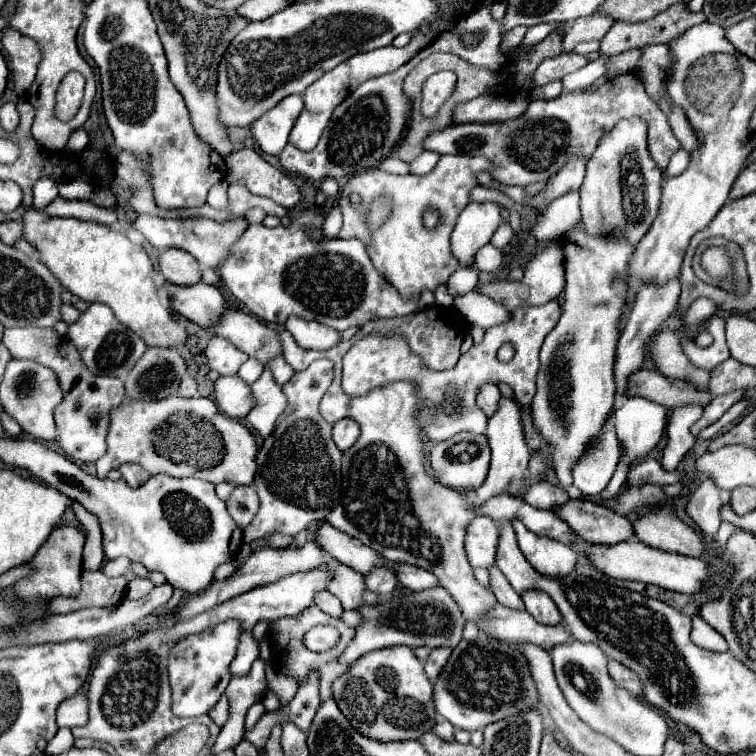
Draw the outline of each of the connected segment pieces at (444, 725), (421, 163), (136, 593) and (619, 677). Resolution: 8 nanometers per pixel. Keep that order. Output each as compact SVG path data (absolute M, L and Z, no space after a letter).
M439 720L437 726L433 728L433 732L435 732L439 738L443 738L445 742L453 742L453 740L455 740L455 728L453 728L447 720Z
M425 150L417 160L411 162L411 174L429 174L439 162L439 154Z
M135 578L127 584L127 600L139 600L143 596L147 596L151 590L155 588L155 584L151 580L143 580L143 578Z
M611 660L611 662L609 662L609 672L611 672L611 678L613 678L619 686L627 688L627 690L629 690L631 694L635 694L635 696L641 696L643 684L641 684L639 676L637 676L633 670L629 670L627 666L623 666L623 664L617 662L617 660Z

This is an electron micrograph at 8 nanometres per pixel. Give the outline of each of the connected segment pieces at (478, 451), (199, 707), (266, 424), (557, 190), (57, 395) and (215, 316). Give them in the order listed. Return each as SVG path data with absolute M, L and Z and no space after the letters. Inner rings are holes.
M461 432L445 442L439 442L433 446L429 452L429 468L433 478L447 488L479 488L483 480L487 478L489 472L489 460L491 460L491 450L487 436L483 434L473 434L473 432Z
M227 620L201 634L181 638L173 646L169 656L169 680L173 688L171 708L175 716L201 716L207 714L219 702L231 680L229 664L235 658L241 632L243 630L239 628L239 622Z
M265 368L265 372L251 386L251 390L257 400L257 406L249 412L247 420L263 438L267 438L275 428L275 420L279 418L279 414L283 414L283 410L287 408L287 398L269 368Z
M575 156L575 160L569 160L569 164L563 166L561 172L555 174L547 182L547 186L541 192L537 192L535 196L529 196L525 192L525 188L519 188L519 186L501 186L501 192L511 196L513 200L521 200L521 204L529 204L539 210L567 192L577 192L585 178L585 164L587 164L587 160L579 160Z
M15 358L7 364L5 378L1 384L1 402L5 412L11 418L15 418L27 434L47 442L55 440L57 432L55 432L53 410L61 400L63 400L63 394L59 388L59 380L55 372L51 372L51 368L37 364L33 360L15 360Z
M165 282L161 294L169 296L171 308L175 312L199 324L205 330L211 330L221 320L223 312L229 308L221 290L205 282L199 282L191 288L179 288L175 284Z

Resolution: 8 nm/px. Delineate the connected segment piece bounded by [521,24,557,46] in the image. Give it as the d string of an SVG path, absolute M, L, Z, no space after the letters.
M539 24L539 26L531 26L523 38L521 44L527 44L527 46L533 46L537 44L539 40L543 40L547 34L551 34L553 30L557 28L557 24Z

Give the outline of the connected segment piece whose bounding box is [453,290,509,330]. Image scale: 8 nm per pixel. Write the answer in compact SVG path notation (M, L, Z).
M475 290L465 294L465 296L455 298L453 306L465 316L467 322L477 324L477 326L481 326L485 330L495 326L495 324L501 324L501 322L509 320L507 310L499 302L493 302L487 296L475 292Z

